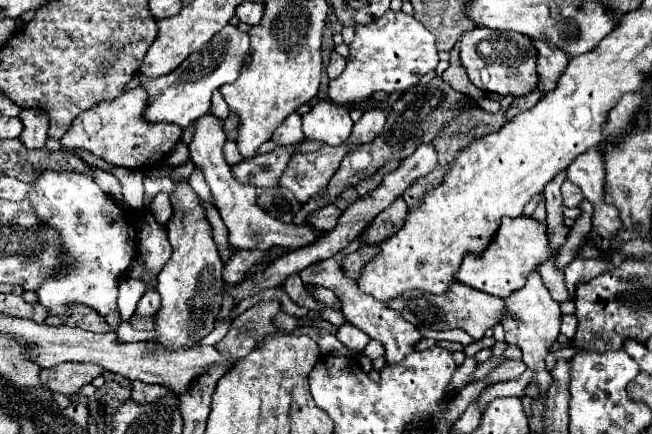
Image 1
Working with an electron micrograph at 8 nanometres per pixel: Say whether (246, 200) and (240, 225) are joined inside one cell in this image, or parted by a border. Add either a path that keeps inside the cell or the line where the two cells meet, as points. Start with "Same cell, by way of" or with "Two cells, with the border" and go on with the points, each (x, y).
Same cell, by way of (239, 213)

